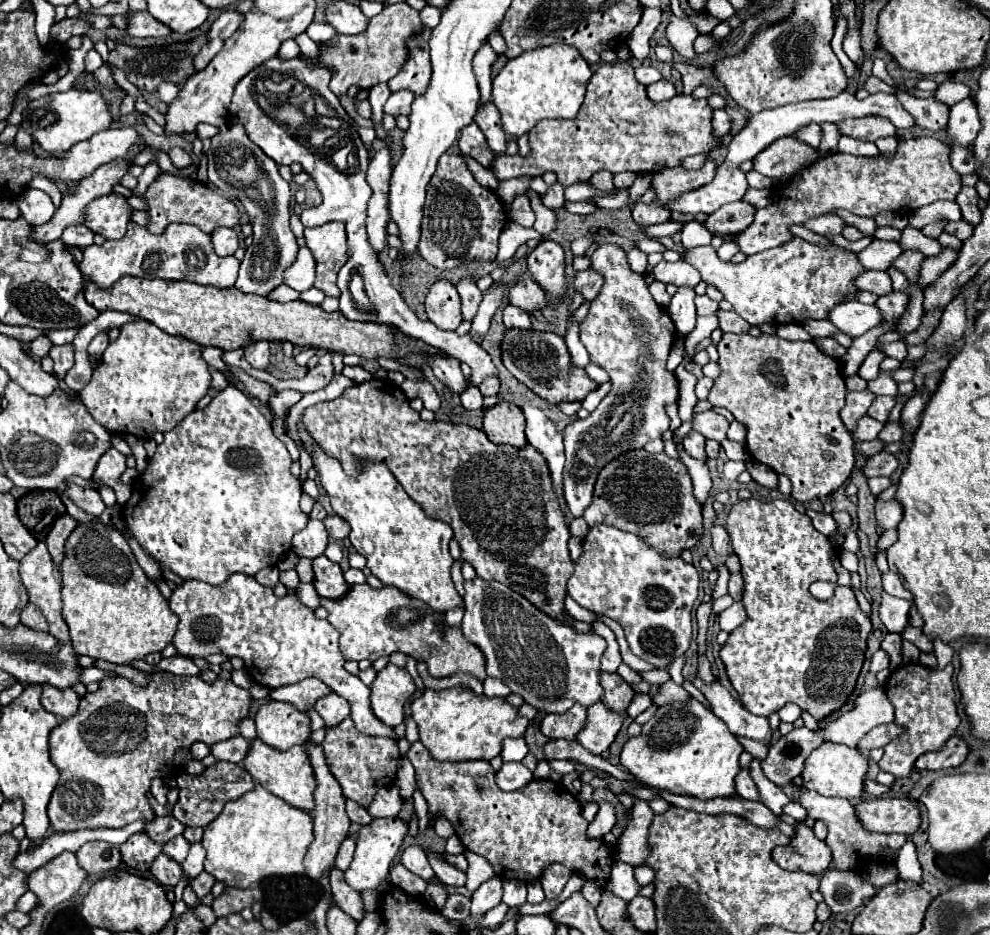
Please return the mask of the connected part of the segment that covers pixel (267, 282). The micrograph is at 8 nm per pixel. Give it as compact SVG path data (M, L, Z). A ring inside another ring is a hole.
M231 123L231 125L221 125L219 133L223 137L223 141L219 145L213 145L211 141L211 149L207 153L209 159L209 181L221 191L231 197L237 199L245 211L251 217L253 223L253 245L247 247L245 251L245 259L241 263L239 269L239 279L235 283L235 287L243 293L255 293L255 295L267 295L271 293L277 285L283 283L283 271L285 267L289 267L297 255L297 239L289 229L289 201L291 201L291 189L289 183L279 175L277 163L273 163L273 159L269 159L245 133L245 129L239 123Z

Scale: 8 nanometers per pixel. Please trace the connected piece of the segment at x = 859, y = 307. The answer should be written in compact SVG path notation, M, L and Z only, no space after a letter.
M849 301L849 303L837 305L829 313L829 321L839 331L843 331L843 333L847 333L851 337L859 337L865 331L869 331L871 327L879 325L883 321L883 315L881 315L881 311L875 305Z

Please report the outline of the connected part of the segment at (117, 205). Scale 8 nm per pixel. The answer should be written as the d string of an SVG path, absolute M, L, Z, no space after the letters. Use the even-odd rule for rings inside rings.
M111 192L89 203L83 225L105 239L121 239L127 231L131 215L133 209L129 207L127 199L121 194Z

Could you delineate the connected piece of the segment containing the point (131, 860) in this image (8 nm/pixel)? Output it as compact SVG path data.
M135 833L123 845L119 845L119 851L127 867L137 871L147 871L153 859L161 853L161 845L153 843L145 833Z

